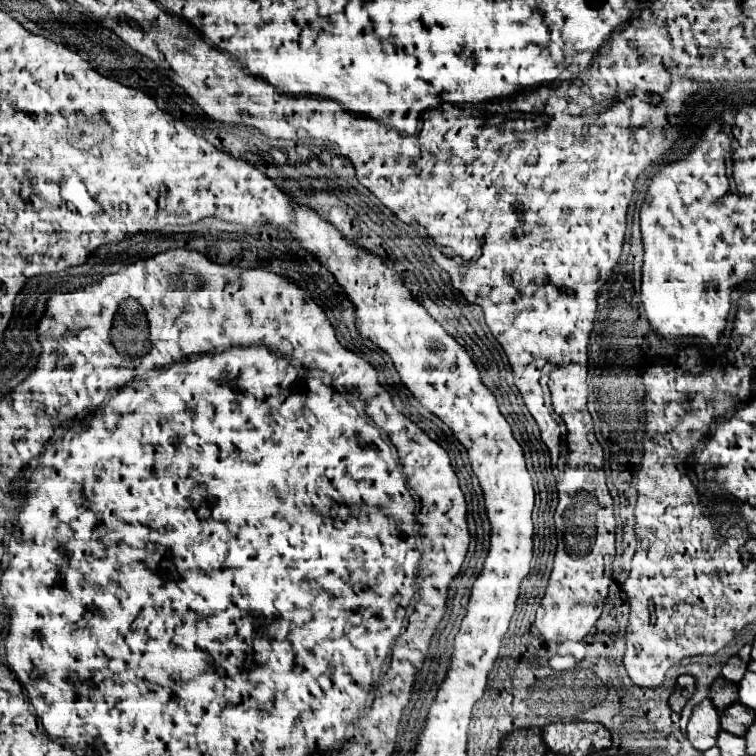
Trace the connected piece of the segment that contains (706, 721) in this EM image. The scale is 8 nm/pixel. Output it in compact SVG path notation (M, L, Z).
M705 698L701 704L693 708L693 714L687 724L687 740L701 752L715 746L717 734L719 734L719 712L711 704L709 698Z

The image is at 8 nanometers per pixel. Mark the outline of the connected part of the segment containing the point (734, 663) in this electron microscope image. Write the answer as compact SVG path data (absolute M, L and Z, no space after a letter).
M741 654L731 656L731 658L727 660L727 664L723 666L723 670L721 670L723 678L727 678L727 680L733 682L733 684L737 684L737 682L743 678L745 672L747 672L747 662L745 662L745 658L743 658Z

